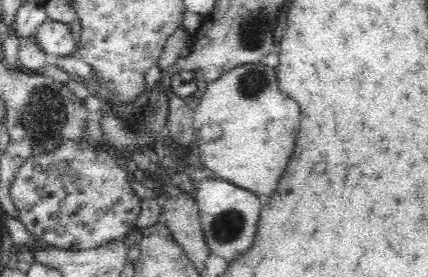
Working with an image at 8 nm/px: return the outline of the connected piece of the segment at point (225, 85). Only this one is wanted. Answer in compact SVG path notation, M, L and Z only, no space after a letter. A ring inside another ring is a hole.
M258 62L247 63L227 71L206 86L193 115L195 147L199 148L202 165L214 171L218 177L222 177L228 183L234 183L234 185L238 185L238 187L242 187L257 196L268 195L268 197L274 193L278 179L286 171L288 159L294 151L296 133L300 127L300 109L298 109L294 99L288 99L278 91L274 69ZM212 123L222 129L222 135L218 139L204 141L199 129L206 127L206 125L210 127Z

